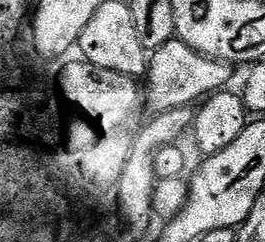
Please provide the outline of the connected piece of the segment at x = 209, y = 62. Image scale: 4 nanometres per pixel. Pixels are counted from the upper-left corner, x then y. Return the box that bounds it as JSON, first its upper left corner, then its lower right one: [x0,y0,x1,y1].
[146,38,233,113]

